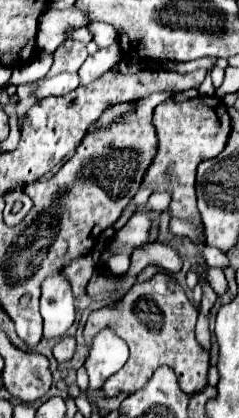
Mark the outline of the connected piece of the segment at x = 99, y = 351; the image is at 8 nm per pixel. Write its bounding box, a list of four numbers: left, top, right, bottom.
[85,330,129,394]

